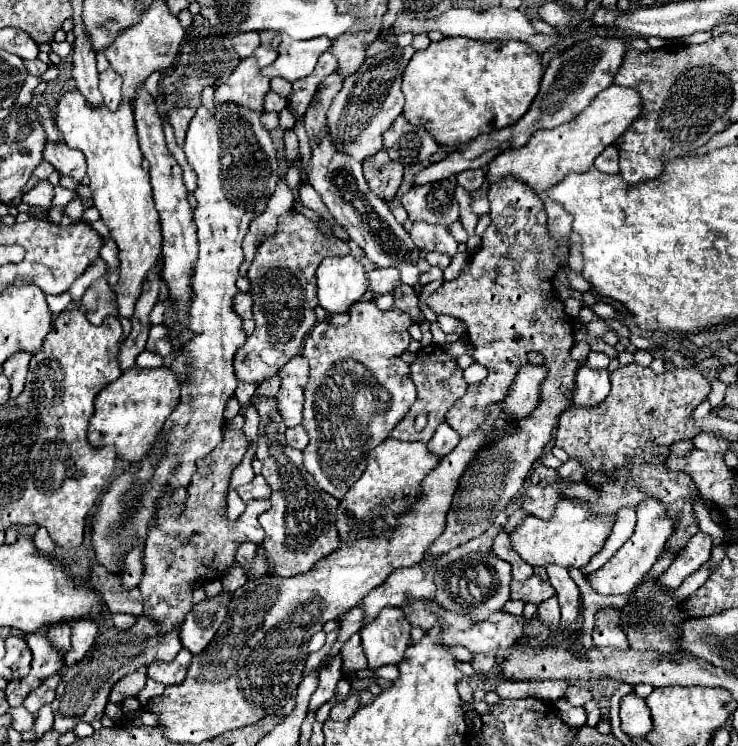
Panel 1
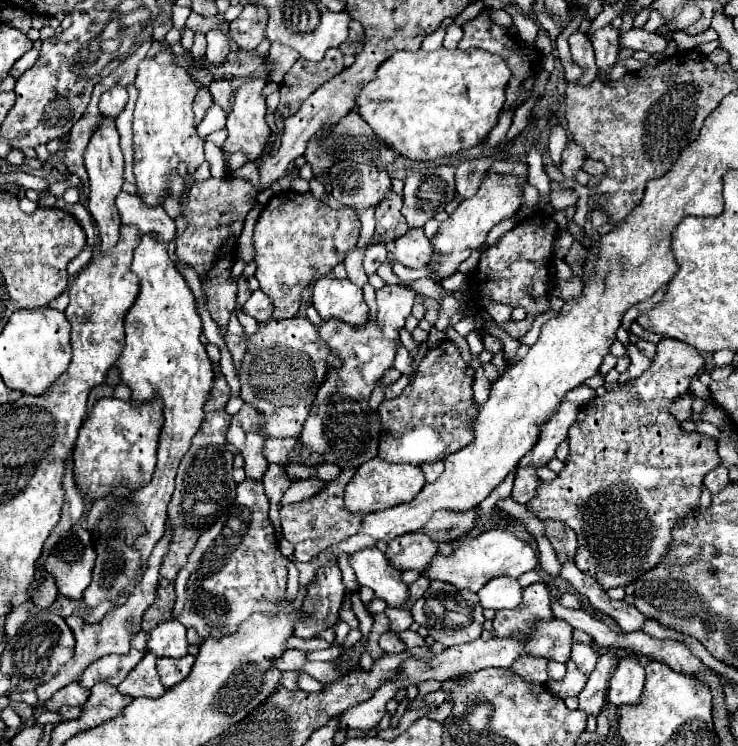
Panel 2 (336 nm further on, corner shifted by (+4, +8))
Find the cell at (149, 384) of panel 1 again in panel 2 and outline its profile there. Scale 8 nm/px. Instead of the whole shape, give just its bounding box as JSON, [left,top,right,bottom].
[74,394,164,500]

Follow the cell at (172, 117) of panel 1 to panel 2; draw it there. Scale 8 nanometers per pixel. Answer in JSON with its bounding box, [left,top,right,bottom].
[194,88,212,124]

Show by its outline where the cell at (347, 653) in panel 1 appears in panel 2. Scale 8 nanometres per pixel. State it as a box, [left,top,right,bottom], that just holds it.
[380,632,406,654]

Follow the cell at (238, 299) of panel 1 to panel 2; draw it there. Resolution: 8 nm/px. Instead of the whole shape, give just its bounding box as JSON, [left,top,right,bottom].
[242,290,272,322]

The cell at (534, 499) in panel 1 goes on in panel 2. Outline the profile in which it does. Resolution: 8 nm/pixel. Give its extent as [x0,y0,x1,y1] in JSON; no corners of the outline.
[526,338,720,590]

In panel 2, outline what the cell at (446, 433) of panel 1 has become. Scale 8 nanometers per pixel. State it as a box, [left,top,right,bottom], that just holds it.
[422,460,444,482]

